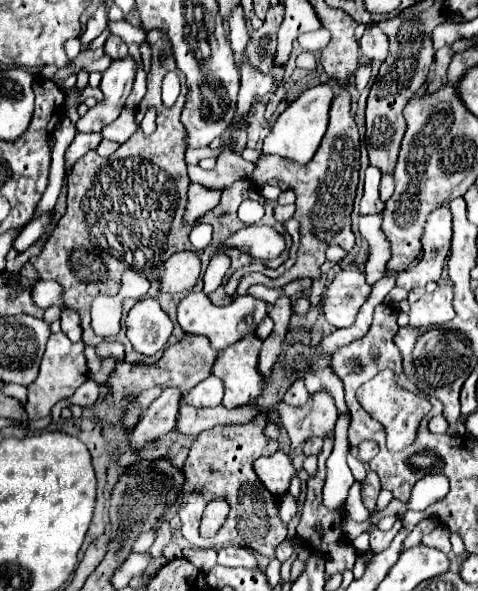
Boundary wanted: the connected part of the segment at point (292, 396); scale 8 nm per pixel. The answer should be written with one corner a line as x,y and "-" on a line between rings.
297,380
297,382
293,382
293,384
289,386
289,390
285,392
285,398
283,398
283,400
285,400
287,404
291,404
291,406
299,406
299,404
305,404
307,398
309,398
309,392
307,392
303,380

